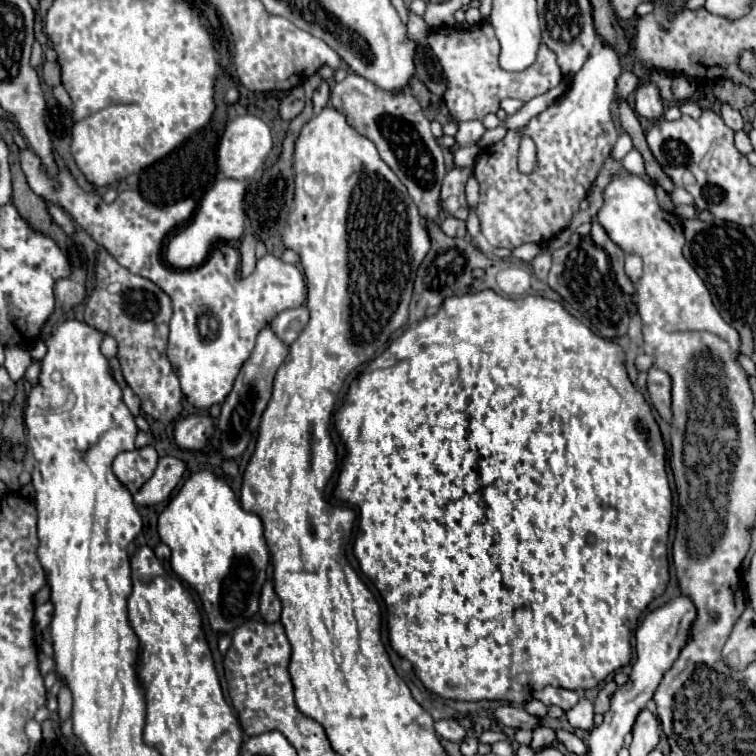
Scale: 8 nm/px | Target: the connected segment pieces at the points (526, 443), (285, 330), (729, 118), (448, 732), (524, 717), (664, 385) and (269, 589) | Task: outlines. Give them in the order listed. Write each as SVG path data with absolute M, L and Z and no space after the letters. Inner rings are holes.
M508 258L496 261L502 263L502 269L496 273L496 287L500 291L486 289L472 295L448 297L436 315L406 329L352 381L342 407L334 413L334 427L346 447L334 497L360 509L354 553L386 603L394 651L414 665L424 687L454 701L524 703L532 691L540 691L546 685L572 691L598 687L610 673L630 663L630 637L636 631L638 619L648 603L666 591L670 581L666 551L672 491L658 423L642 393L636 391L626 375L622 347L594 335L560 301L544 299L542 289L547 281L540 281L531 265L514 263L513 259L508 263Z
M302 305L302 307L296 307L296 309L286 309L282 311L274 321L272 321L272 329L276 331L276 335L286 343L290 345L298 335L300 331L308 325L308 307Z
M728 103L722 105L720 115L722 115L724 123L726 123L730 129L734 129L734 131L740 131L740 129L742 129L742 117L740 117L740 113L738 113L736 109L732 109Z
M444 719L444 721L436 721L436 733L442 739L448 741L456 741L460 743L464 739L464 729L460 727L460 723L456 719Z
M502 705L494 711L496 719L500 723L504 723L506 727L512 727L512 729L536 729L540 725L540 719L526 713L522 707L514 707L514 705Z
M650 369L648 371L648 395L652 399L652 405L656 407L656 411L660 413L660 417L664 421L672 421L672 409L670 409L670 377L660 371L660 369Z
M266 583L262 587L262 595L260 595L260 617L264 623L276 623L280 619L280 599L274 593L272 583Z

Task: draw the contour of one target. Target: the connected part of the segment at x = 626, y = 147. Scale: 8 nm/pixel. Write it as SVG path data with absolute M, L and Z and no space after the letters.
M620 133L620 137L618 137L618 141L616 141L616 145L614 145L614 149L612 149L612 157L618 157L618 159L622 159L628 151L632 149L632 141L630 141L630 137L628 137L628 133Z

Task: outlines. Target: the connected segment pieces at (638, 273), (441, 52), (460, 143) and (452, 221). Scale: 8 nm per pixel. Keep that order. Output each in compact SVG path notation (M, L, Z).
M628 255L624 269L626 269L630 281L636 283L636 281L642 277L642 259L640 259L638 255Z
M480 23L468 29L432 29L428 35L428 45L432 47L446 75L448 89L444 93L444 103L456 119L482 119L488 113L496 113L500 109L500 101L506 97L514 97L526 103L532 97L554 89L562 81L562 71L556 63L556 55L544 43L540 45L536 63L526 71L510 73L500 69L500 45L490 23Z
M458 121L458 133L454 135L454 145L450 147L450 151L454 153L460 147L470 147L476 145L476 141L482 137L484 133L484 125L480 121Z
M446 217L440 227L448 237L466 237L466 223L456 217Z

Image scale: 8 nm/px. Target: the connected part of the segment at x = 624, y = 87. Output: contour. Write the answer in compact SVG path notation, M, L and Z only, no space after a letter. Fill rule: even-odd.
M622 71L622 75L618 77L618 87L616 87L618 99L624 99L624 97L628 97L628 93L634 93L638 85L640 85L640 77L636 73Z

